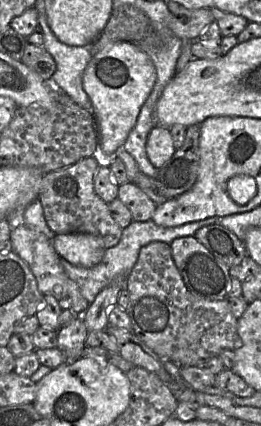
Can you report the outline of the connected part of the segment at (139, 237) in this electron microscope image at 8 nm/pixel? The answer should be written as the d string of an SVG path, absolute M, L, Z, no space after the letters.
M210 217L176 227L162 227L151 220L146 222L132 221L127 227L122 229L119 242L115 246L105 249L104 256L97 265L91 268L84 268L73 265L62 258L60 258L60 263L68 277L77 284L81 295L89 303L92 303L98 293L112 282L126 281L126 278L137 262L139 251L143 246L154 241L170 244L176 238L193 236L198 229L206 225L218 224L219 218L221 217Z

